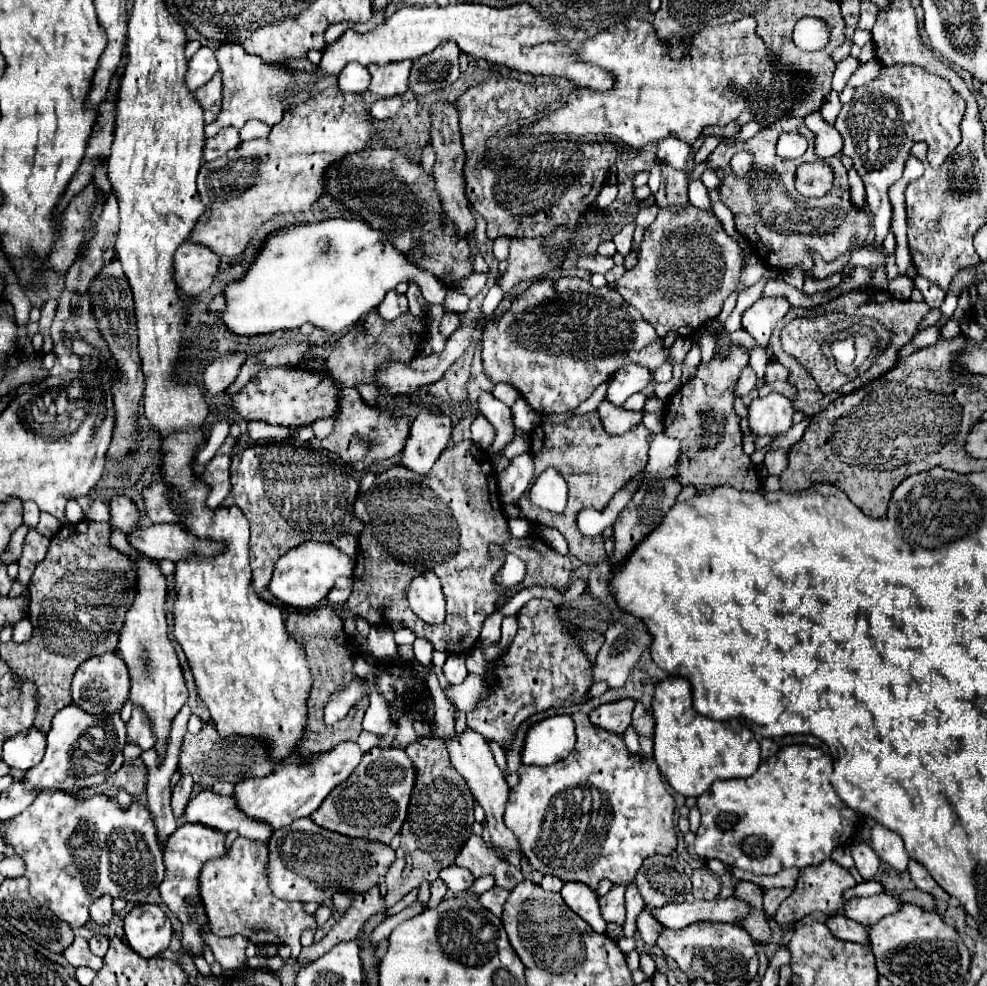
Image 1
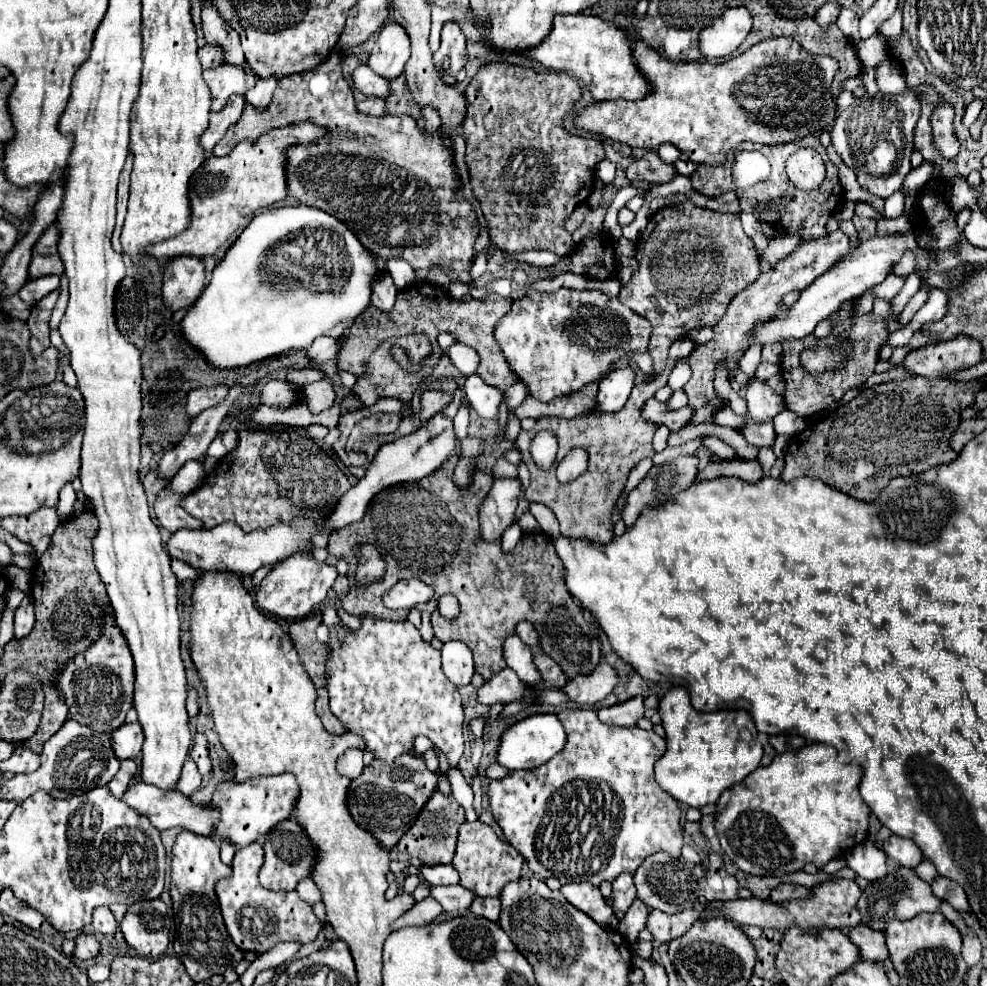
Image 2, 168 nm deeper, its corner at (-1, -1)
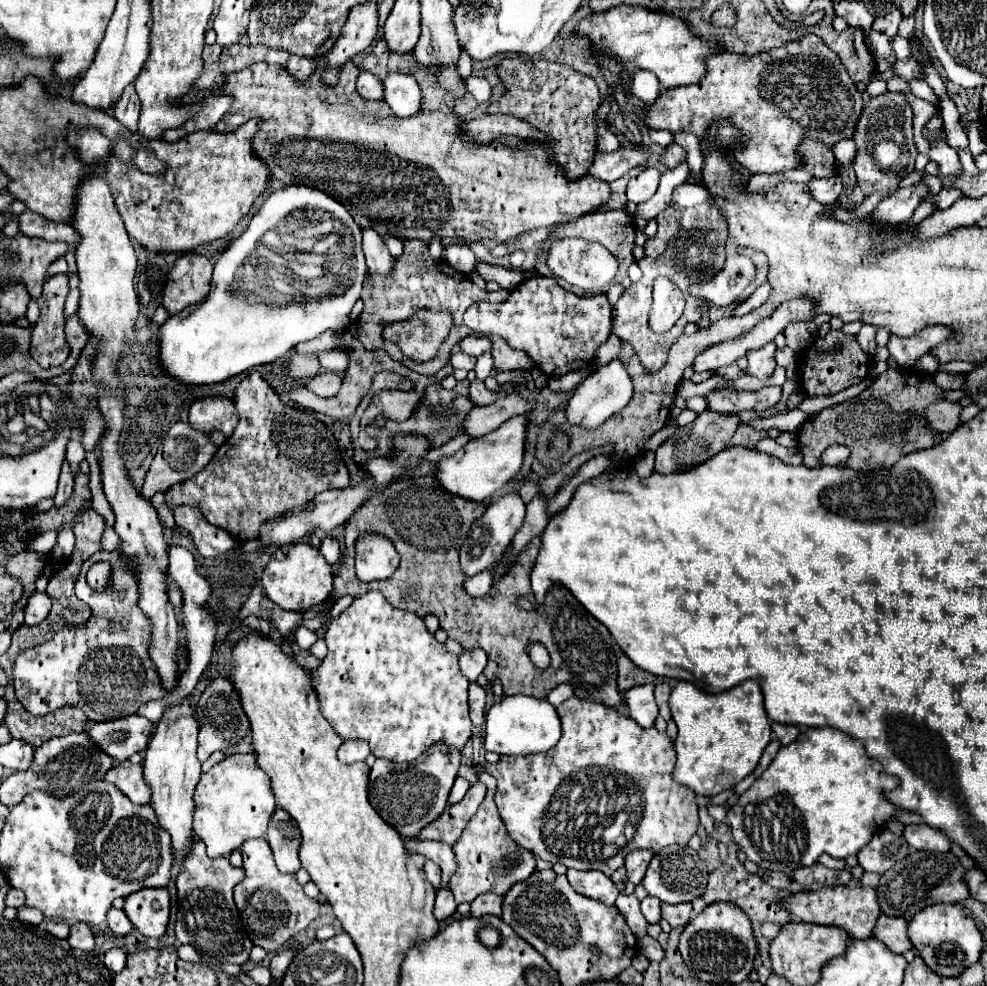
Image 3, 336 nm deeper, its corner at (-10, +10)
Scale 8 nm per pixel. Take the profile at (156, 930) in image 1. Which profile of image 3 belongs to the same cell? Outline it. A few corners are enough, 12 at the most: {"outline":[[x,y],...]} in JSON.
{"outline":[[166,888],[126,896],[124,912],[140,934],[160,938],[170,920]]}

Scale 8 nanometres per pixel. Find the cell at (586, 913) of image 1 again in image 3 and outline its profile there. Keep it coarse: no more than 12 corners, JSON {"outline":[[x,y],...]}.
{"outline":[[568,870],[578,894],[614,906],[616,884],[598,870]]}

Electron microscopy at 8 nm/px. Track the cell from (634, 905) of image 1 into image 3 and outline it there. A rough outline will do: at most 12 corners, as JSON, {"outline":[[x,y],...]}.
{"outline":[[646,896],[640,902],[650,924],[660,922],[660,900]]}

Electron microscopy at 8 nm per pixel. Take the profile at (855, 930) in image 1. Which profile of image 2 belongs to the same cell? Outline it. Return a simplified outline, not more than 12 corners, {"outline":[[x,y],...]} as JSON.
{"outline":[[867,925],[847,931],[863,961],[887,961],[885,935]]}

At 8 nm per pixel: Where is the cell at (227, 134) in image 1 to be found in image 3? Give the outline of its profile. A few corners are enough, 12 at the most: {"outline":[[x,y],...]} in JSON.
{"outline":[[360,70],[230,74],[226,134],[400,240],[502,242],[608,202],[538,141],[398,118]]}

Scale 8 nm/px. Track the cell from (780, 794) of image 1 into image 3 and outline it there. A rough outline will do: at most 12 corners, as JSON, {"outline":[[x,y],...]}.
{"outline":[[808,728],[730,808],[734,842],[792,874],[894,812],[862,742]]}

